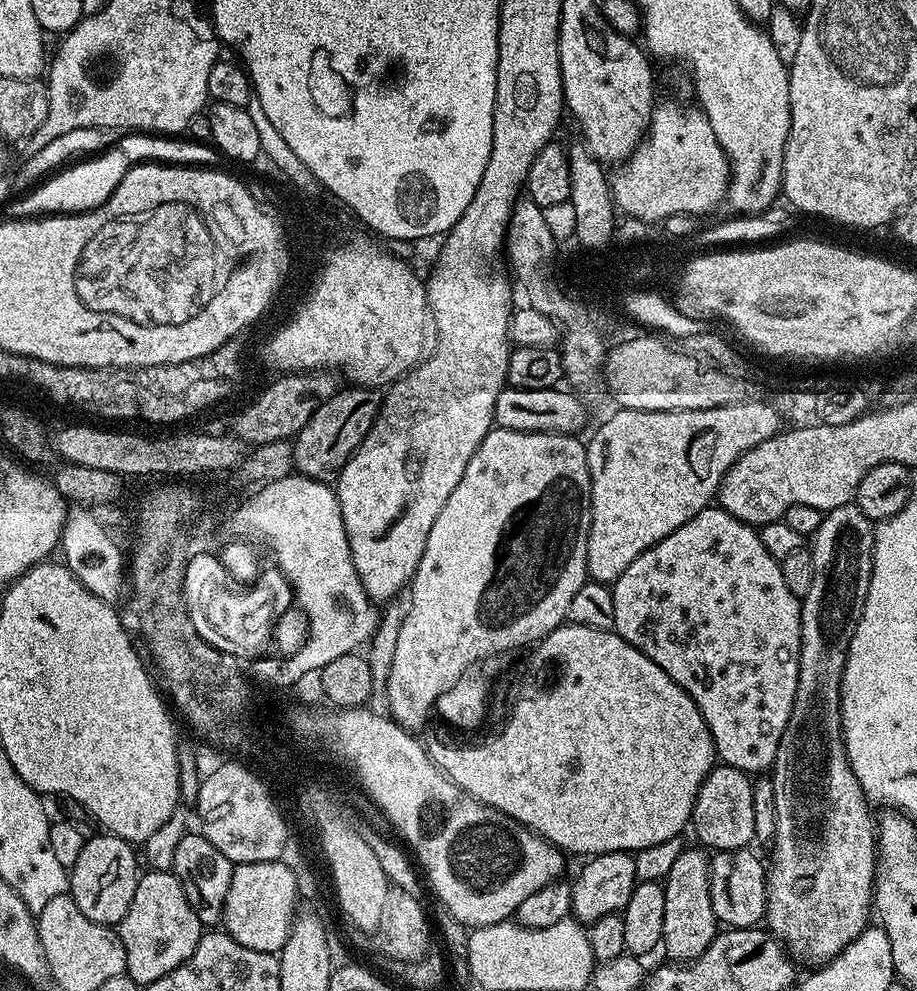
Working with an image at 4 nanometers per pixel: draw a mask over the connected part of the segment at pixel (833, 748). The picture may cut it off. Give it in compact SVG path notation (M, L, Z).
M856 503L843 504L834 511L827 513L822 522L822 526L811 537L810 551L814 558L814 582L810 586L810 594L802 597L800 605L800 625L802 626L802 646L800 647L800 670L798 674L798 694L794 696L794 710L790 716L790 722L782 736L782 742L778 746L776 760L770 769L772 785L774 786L774 810L778 814L778 826L776 827L776 838L770 845L772 851L772 864L767 865L768 874L768 910L766 913L766 928L771 932L781 944L788 950L788 955L801 965L823 966L829 964L850 942L854 942L864 929L869 927L871 917L874 912L874 885L876 882L876 866L878 863L878 828L874 823L874 816L871 816L870 805L864 796L864 791L860 789L859 782L856 781L854 770L848 761L848 755L844 749L844 730L840 726L840 683L842 674L846 666L848 657L848 647L854 638L854 630L862 618L862 610L866 606L866 594L870 586L872 577L872 555L876 545L876 530L874 521Z

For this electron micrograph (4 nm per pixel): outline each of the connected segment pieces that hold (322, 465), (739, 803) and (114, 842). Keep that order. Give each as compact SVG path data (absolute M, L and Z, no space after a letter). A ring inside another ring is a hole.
M359 386L344 387L337 390L334 398L318 406L310 422L306 422L306 426L302 426L302 430L294 437L292 453L296 463L295 471L301 476L323 481L335 477L344 469L346 462L356 453L360 443L372 429L376 415L380 412L381 393Z
M721 763L712 769L712 773L702 782L698 790L698 798L694 802L694 810L690 821L691 831L696 831L696 836L705 849L716 852L736 852L739 848L749 847L756 840L754 834L754 794L752 793L753 781L749 773L731 768L729 764Z
M89 835L85 839L82 854L78 854L78 862L74 862L70 870L70 894L86 918L99 924L119 926L122 918L126 918L126 910L130 910L130 901L134 899L138 879L138 852L121 836L99 835Z

